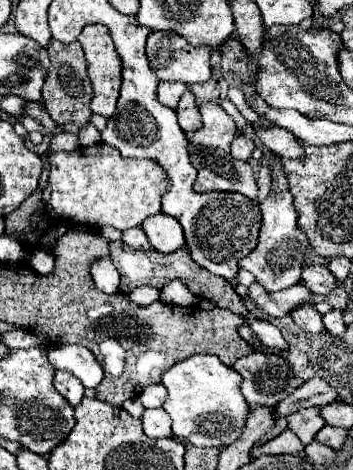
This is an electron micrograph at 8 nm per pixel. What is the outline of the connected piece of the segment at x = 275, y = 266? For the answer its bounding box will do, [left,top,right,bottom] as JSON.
[240,151,310,291]

